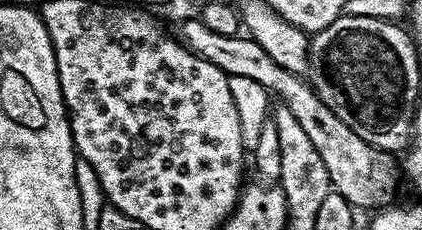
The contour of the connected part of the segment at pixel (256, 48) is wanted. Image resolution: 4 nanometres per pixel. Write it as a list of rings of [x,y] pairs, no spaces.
[[[196,16],[181,24],[180,34],[188,49],[222,68],[224,74],[257,81],[269,95],[276,97],[277,94],[280,97],[279,101],[294,112],[298,124],[302,124],[306,136],[310,136],[318,156],[322,156],[322,164],[326,164],[326,172],[330,172],[332,190],[343,196],[352,207],[376,212],[397,201],[396,189],[400,186],[400,178],[402,182],[402,166],[397,155],[366,144],[366,140],[362,140],[354,128],[342,124],[336,113],[322,104],[316,91],[301,75],[274,64],[262,44],[250,36],[222,36],[222,32],[210,32],[210,28],[206,28],[206,24],[202,24]]]

